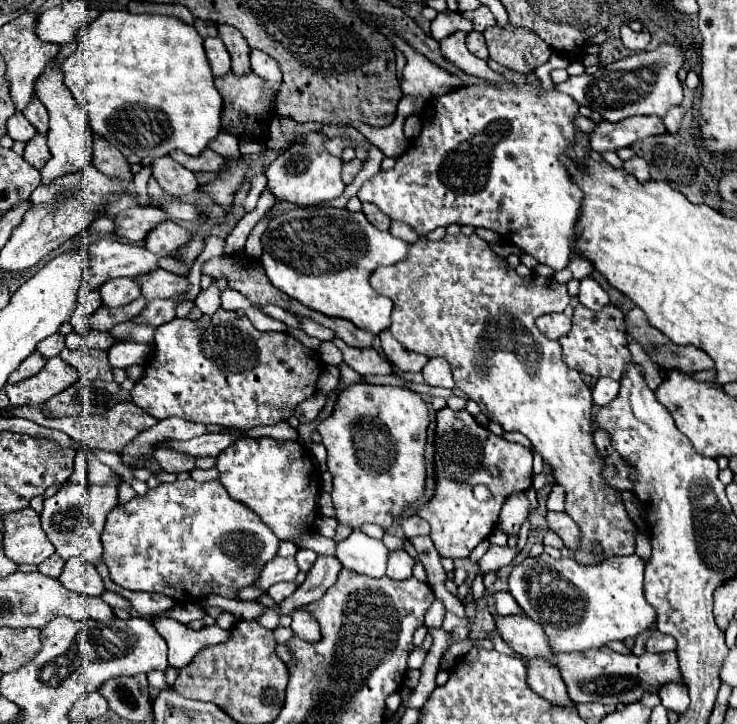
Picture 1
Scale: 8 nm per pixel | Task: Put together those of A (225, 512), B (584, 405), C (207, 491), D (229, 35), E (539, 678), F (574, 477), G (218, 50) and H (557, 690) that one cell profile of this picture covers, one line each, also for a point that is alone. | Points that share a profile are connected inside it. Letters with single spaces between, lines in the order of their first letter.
A C
B F
D
E H
G

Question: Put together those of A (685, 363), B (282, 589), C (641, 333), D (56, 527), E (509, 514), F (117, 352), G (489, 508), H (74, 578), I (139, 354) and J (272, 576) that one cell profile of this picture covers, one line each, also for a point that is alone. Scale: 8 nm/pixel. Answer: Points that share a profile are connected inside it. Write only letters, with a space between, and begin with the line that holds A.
A C
B
D
E
F I
G
H
J

